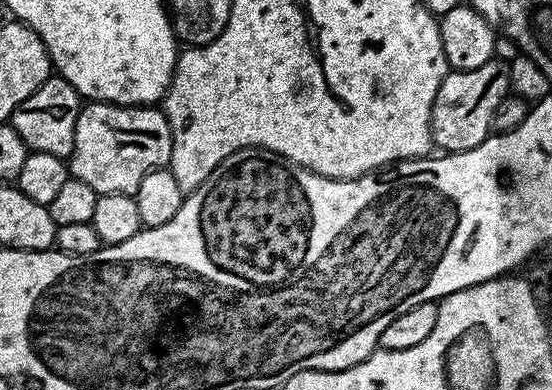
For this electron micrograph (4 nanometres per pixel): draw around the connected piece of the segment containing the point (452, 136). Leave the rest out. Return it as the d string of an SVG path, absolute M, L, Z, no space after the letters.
M491 59L481 65L481 69L448 70L441 81L441 89L437 89L431 110L432 144L443 153L468 151L481 145L492 134L491 122L497 105L501 105L510 91L509 66L499 59Z

